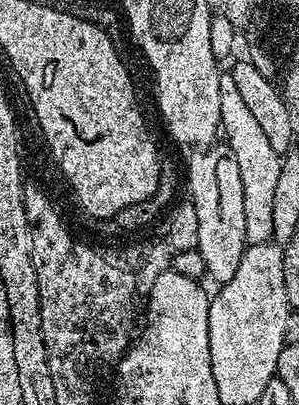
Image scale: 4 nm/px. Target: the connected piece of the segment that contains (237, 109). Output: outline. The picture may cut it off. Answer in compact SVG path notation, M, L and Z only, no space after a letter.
M231 73L220 75L220 125L226 145L238 160L238 172L242 172L242 200L246 203L246 240L248 246L273 241L273 201L277 189L281 155L274 152L270 140L262 132L258 120L246 108L242 95L234 86Z

